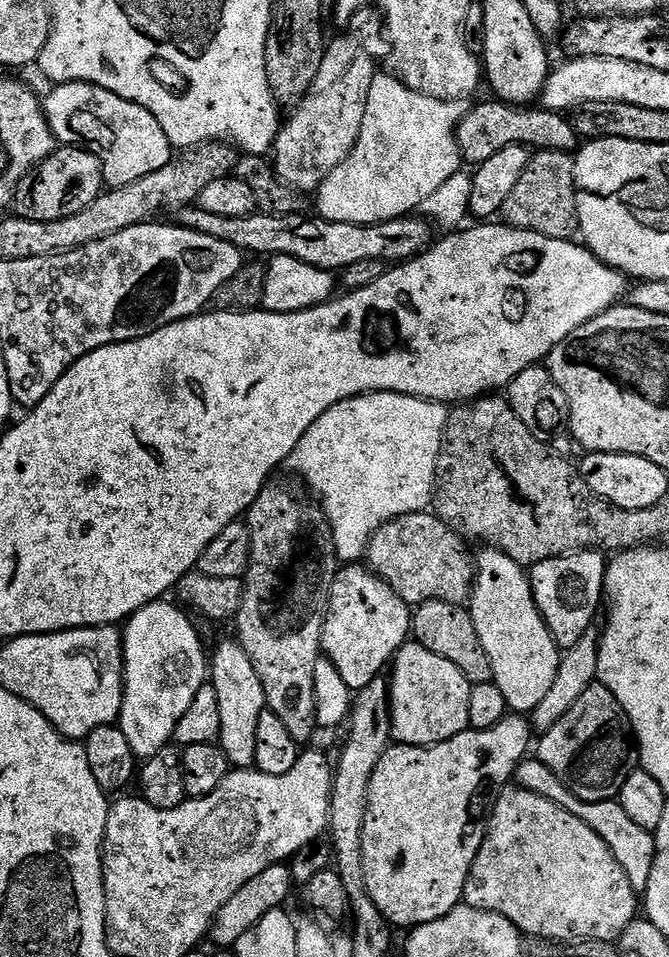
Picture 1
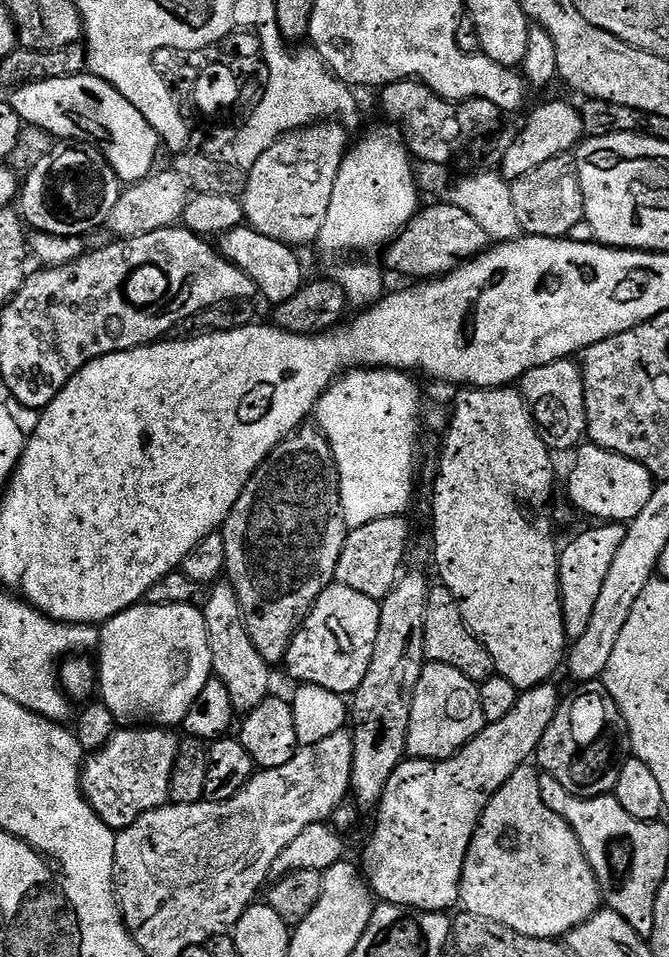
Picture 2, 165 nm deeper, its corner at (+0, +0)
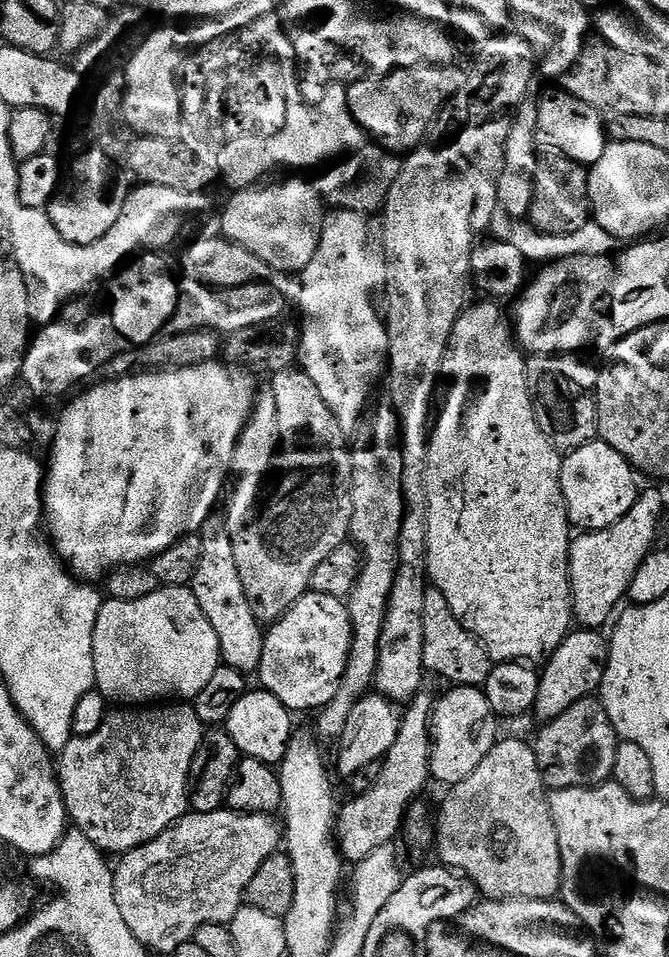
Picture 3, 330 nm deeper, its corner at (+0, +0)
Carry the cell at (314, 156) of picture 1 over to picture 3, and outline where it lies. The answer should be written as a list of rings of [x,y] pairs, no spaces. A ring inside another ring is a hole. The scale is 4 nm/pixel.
[[[284,180],[281,184],[264,184],[268,182],[257,182],[252,185],[251,188],[242,188],[231,193],[232,197],[228,200],[228,205],[224,208],[224,217],[220,220],[219,231],[222,233],[223,239],[242,246],[268,264],[269,269],[273,273],[276,272],[294,272],[294,274],[300,274],[307,264],[314,257],[315,251],[318,250],[319,238],[323,230],[324,217],[326,215],[326,204],[320,195],[319,187],[315,183],[307,184],[304,180]]]

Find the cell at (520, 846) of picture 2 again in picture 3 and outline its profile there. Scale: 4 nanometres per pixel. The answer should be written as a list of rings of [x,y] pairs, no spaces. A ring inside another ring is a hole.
[[[497,739],[490,754],[482,758],[478,770],[474,770],[466,782],[451,785],[447,792],[448,797],[440,808],[440,826],[437,825],[434,836],[435,847],[440,847],[441,865],[459,870],[472,881],[477,893],[489,900],[550,900],[559,893],[560,880],[564,875],[562,854],[558,850],[558,830],[554,830],[548,792],[531,743]]]

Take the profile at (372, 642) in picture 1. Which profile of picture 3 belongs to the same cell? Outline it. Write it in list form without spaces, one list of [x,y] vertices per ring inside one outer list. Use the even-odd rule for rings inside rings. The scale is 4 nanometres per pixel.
[[[310,590],[302,598],[298,598],[294,606],[290,606],[290,610],[281,620],[277,620],[265,631],[262,662],[258,669],[259,687],[274,694],[274,698],[278,698],[278,702],[282,702],[282,706],[286,706],[293,714],[315,713],[324,709],[338,694],[340,679],[344,677],[351,649],[352,623],[347,603],[338,598],[330,598],[330,594],[318,594]]]

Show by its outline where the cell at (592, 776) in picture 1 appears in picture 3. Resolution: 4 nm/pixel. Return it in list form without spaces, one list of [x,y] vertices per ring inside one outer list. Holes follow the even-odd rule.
[[[598,698],[574,702],[566,714],[547,721],[534,739],[540,773],[549,789],[594,788],[612,780],[618,737]]]

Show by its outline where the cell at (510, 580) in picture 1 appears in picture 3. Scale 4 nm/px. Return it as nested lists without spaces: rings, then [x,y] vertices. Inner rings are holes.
[[[484,302],[465,307],[454,322],[450,342],[442,362],[440,375],[448,389],[443,389],[438,404],[438,415],[432,425],[432,435],[428,437],[428,457],[426,458],[426,498],[428,499],[428,525],[426,526],[426,554],[428,555],[428,579],[431,587],[436,588],[450,602],[450,610],[462,622],[470,635],[479,640],[496,664],[513,662],[547,661],[558,650],[560,643],[574,628],[572,614],[572,584],[568,580],[568,546],[570,521],[560,481],[561,449],[555,448],[550,438],[538,426],[536,412],[532,408],[532,395],[528,389],[528,365],[523,351],[514,343],[514,328],[504,317],[499,303]]]

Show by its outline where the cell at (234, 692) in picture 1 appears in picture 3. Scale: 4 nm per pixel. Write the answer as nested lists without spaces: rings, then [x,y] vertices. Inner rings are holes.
[[[213,514],[198,535],[202,558],[198,558],[198,570],[190,585],[194,598],[198,598],[202,614],[206,614],[210,626],[214,626],[214,634],[218,634],[221,661],[239,672],[255,673],[262,662],[265,629],[254,618],[250,602],[246,602],[246,590],[242,590],[242,578],[238,578],[238,562],[234,562],[234,542],[230,542],[225,517]]]

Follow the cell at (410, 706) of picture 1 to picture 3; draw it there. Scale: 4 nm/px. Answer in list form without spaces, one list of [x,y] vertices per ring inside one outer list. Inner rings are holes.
[[[452,686],[444,697],[437,699],[432,705],[432,753],[430,754],[431,779],[443,786],[451,786],[458,782],[466,782],[474,770],[482,763],[482,758],[490,754],[495,746],[498,733],[498,718],[480,688],[461,688]]]

